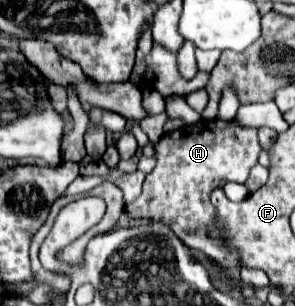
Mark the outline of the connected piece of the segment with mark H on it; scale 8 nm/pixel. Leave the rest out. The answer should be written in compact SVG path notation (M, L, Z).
M198 121L196 125L184 125L176 131L166 133L158 143L156 143L156 167L152 173L146 175L142 195L134 199L132 203L126 205L126 215L132 219L152 219L168 225L174 235L178 235L188 247L216 259L220 265L234 265L238 257L234 257L232 249L226 249L226 243L222 241L222 231L214 225L214 207L210 203L210 193L216 187L224 187L226 183L244 183L248 179L250 169L258 163L260 155L260 143L258 143L258 133L256 129L248 129L238 125L236 121Z

